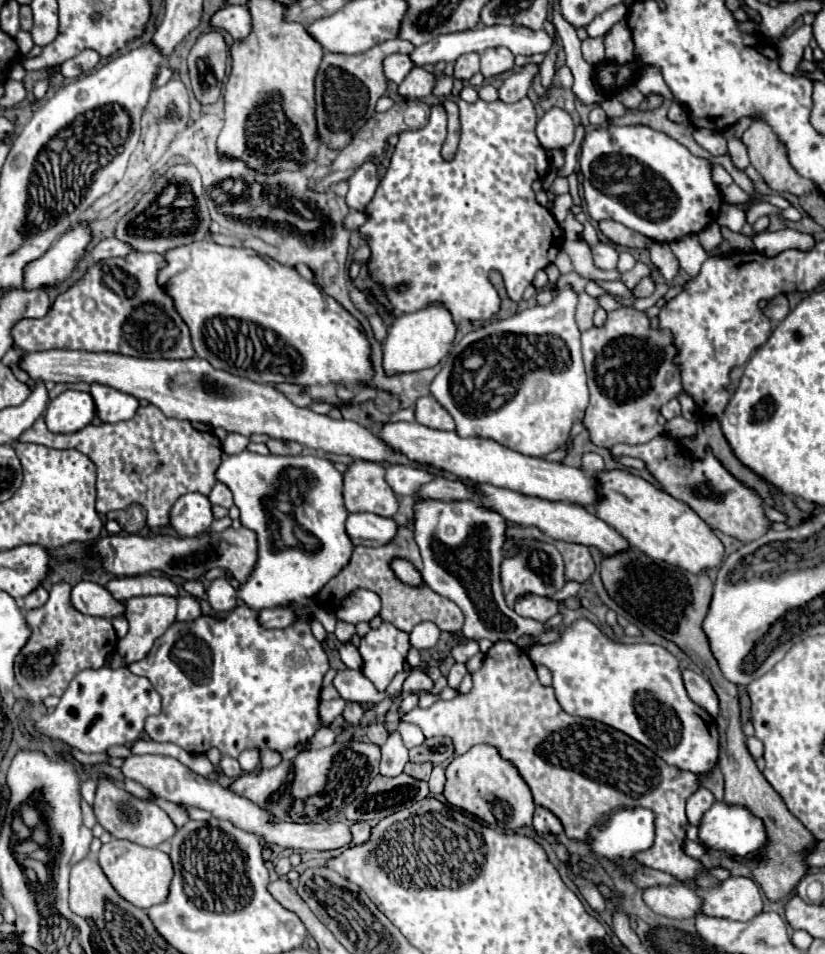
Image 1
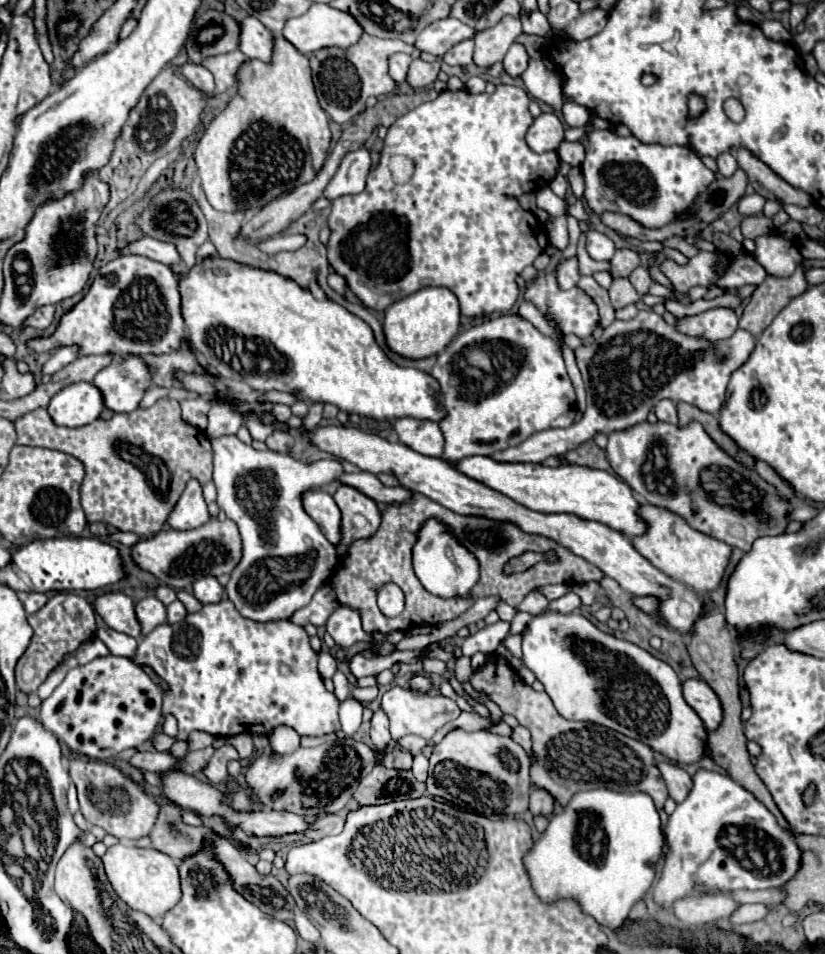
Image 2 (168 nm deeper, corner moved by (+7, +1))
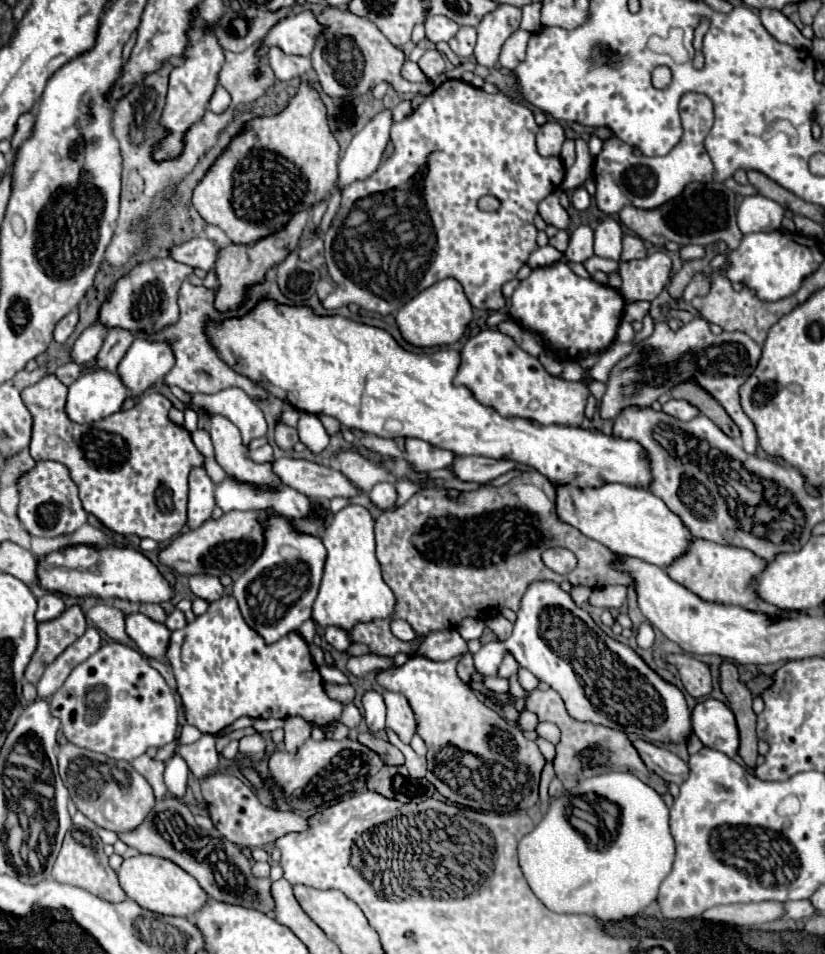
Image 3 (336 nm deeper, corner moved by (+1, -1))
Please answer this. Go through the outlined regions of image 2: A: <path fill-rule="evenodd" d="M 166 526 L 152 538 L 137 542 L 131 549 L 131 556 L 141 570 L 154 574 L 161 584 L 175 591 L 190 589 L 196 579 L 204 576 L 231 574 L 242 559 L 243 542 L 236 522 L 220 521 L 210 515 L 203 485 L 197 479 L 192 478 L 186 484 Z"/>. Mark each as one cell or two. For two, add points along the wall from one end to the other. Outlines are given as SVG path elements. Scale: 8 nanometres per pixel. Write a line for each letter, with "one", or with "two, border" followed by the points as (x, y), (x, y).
A: two, border (211, 516), (204, 523), (190, 529), (181, 530), (167, 527)

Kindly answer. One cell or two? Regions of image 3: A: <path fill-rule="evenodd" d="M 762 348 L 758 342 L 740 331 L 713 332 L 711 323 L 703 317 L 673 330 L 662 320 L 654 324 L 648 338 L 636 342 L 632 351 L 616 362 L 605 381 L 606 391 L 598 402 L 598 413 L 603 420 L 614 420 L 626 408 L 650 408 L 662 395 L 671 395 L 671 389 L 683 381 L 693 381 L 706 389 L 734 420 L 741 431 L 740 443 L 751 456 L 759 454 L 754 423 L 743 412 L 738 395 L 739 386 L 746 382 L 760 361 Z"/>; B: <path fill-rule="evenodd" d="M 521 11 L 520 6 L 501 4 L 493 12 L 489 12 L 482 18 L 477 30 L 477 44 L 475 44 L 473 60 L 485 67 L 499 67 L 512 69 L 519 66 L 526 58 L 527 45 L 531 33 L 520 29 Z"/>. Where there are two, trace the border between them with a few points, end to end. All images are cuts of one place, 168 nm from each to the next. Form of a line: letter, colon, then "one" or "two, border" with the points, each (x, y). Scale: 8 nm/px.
A: one
B: two, border (519, 29), (502, 45), (497, 59), (498, 64)

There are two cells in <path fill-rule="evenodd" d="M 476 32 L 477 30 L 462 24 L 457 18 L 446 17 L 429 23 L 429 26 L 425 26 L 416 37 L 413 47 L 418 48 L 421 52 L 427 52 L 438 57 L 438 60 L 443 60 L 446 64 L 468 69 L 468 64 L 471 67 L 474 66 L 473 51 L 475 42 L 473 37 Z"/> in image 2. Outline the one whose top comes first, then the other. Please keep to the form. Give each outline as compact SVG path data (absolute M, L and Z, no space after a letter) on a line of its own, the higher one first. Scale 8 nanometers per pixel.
M446 17L425 26L416 37L413 47L442 60L452 46L464 39L473 38L476 32L477 30L462 24L457 18Z
M473 38L464 39L452 46L451 50L448 50L443 56L443 61L451 66L457 65L465 69L468 69L468 64L472 67L473 63L473 51L475 48L475 42Z

